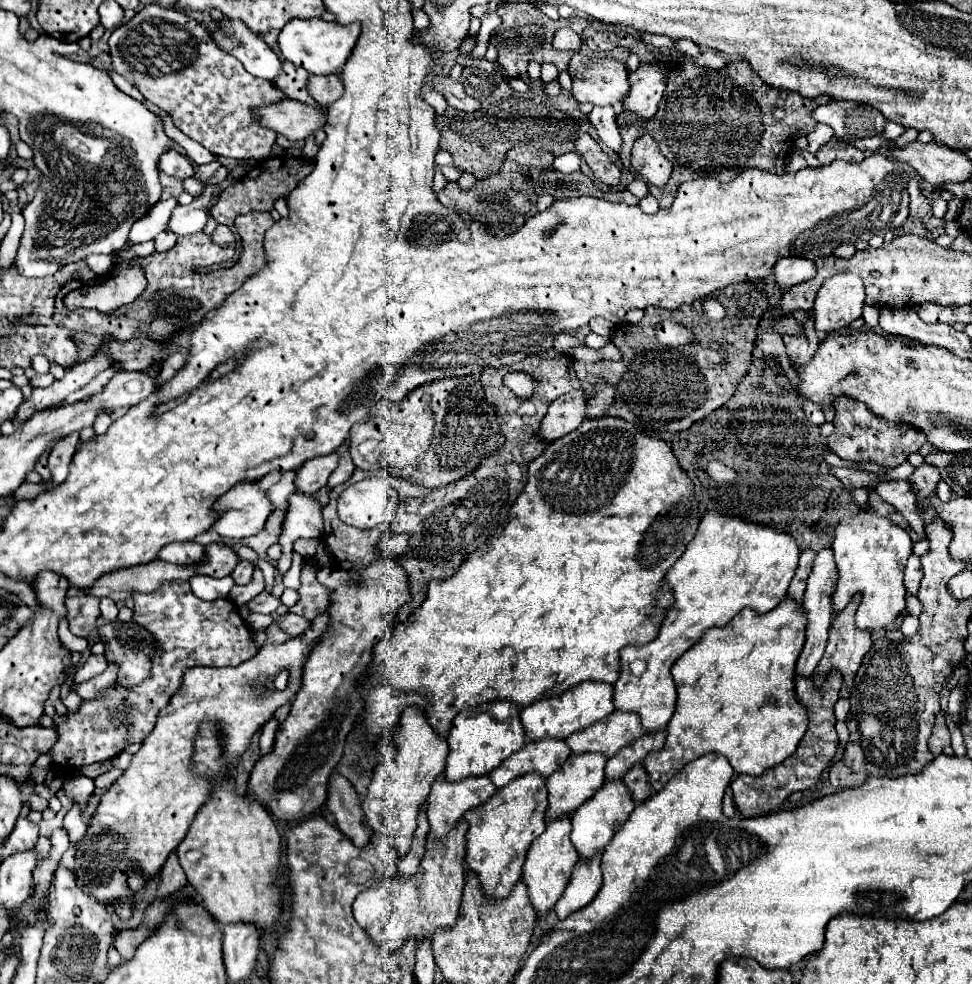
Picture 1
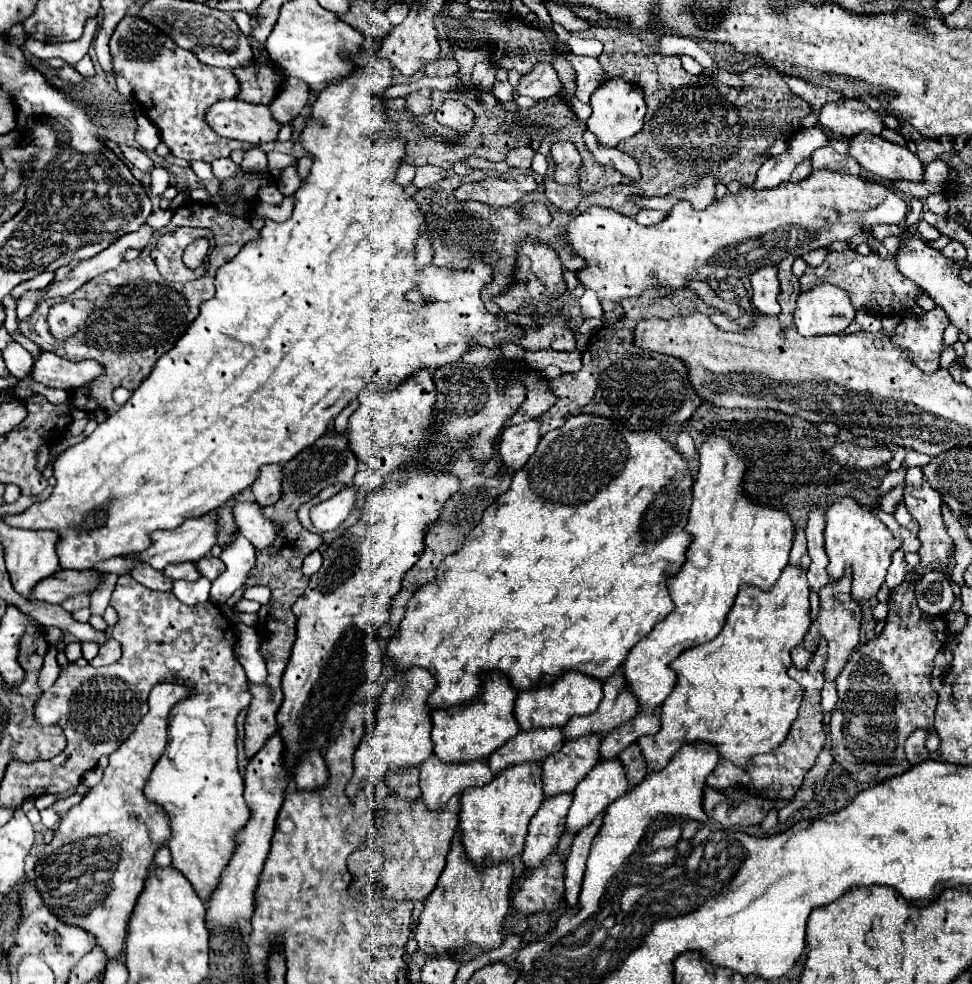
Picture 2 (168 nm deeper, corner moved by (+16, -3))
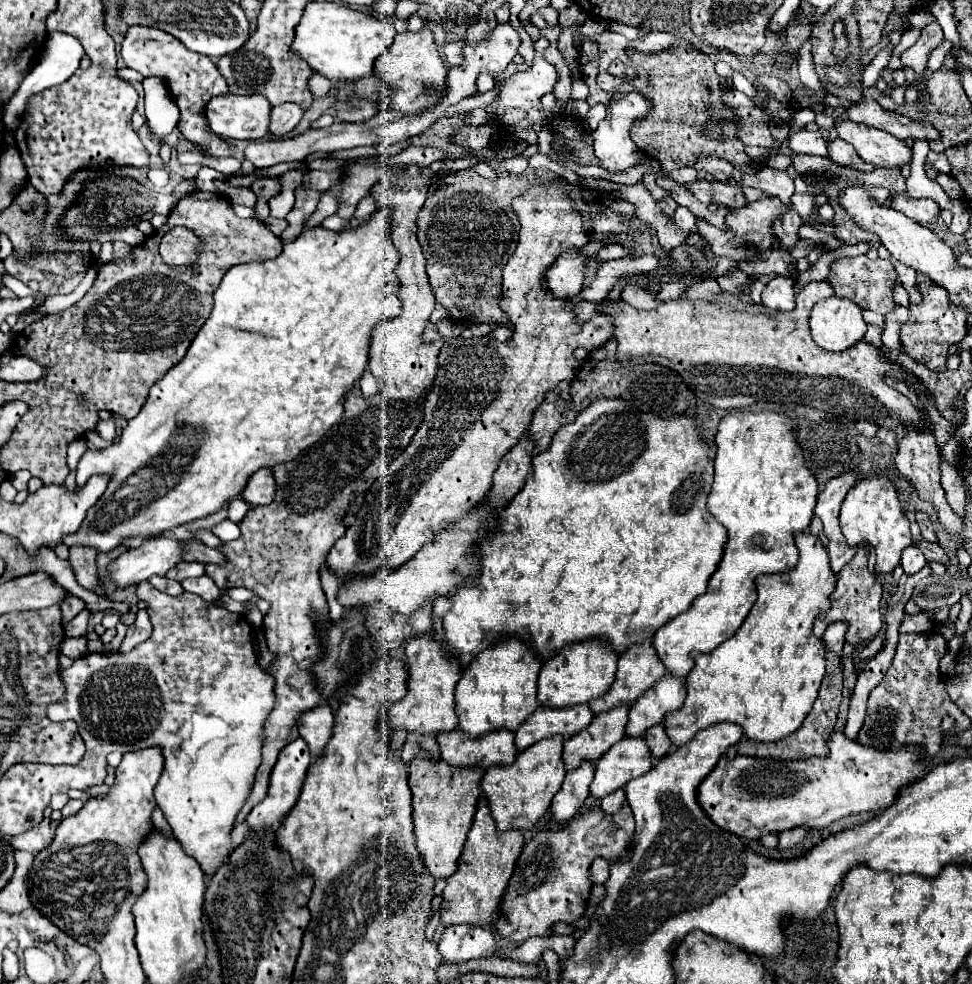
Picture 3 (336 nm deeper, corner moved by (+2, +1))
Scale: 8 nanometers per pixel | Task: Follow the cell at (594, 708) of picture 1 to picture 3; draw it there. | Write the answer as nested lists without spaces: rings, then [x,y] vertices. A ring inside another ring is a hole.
[[[590,638],[582,642],[572,642],[544,662],[538,678],[538,704],[548,708],[570,708],[576,704],[586,704],[606,692],[616,674],[616,652],[608,640]]]

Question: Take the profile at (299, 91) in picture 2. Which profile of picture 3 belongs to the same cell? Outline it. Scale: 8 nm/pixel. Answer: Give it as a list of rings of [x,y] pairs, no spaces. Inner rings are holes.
[[[284,104],[284,106],[272,108],[270,134],[276,138],[286,136],[288,132],[294,130],[294,126],[300,122],[302,116],[304,116],[304,110],[298,104]]]

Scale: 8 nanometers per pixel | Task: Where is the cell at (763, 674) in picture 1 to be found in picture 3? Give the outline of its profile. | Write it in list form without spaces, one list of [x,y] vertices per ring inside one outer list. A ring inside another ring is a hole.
[[[808,530],[796,532],[796,548],[800,550],[798,564],[784,574],[764,574],[756,578],[758,600],[738,632],[722,642],[716,650],[708,654],[698,654],[694,668],[686,676],[688,696],[680,710],[666,714],[664,726],[674,746],[682,746],[694,738],[694,734],[706,726],[718,722],[736,722],[744,728],[746,738],[756,742],[776,742],[800,728],[806,714],[818,696],[820,682],[824,678],[824,640],[814,636],[812,624],[820,612],[830,608],[830,594],[838,582],[836,574],[830,570],[830,556],[816,536]]]

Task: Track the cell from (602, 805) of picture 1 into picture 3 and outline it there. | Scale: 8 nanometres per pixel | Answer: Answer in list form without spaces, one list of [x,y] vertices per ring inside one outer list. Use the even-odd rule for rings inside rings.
[[[624,736],[616,742],[596,764],[596,774],[590,784],[590,794],[594,798],[604,798],[606,794],[626,786],[628,780],[646,774],[652,766],[652,754],[642,736]]]

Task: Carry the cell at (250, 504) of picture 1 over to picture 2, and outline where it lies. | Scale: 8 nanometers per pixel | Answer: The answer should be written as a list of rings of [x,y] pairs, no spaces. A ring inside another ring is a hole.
[[[208,514],[208,516],[200,516],[200,518],[186,518],[180,528],[156,532],[156,534],[152,534],[152,540],[154,540],[152,546],[146,548],[140,556],[130,556],[128,568],[134,566],[136,558],[148,562],[156,570],[164,570],[166,564],[170,564],[170,562],[186,562],[186,560],[196,562],[196,560],[204,558],[218,544],[218,518],[216,518],[216,514],[212,514],[212,516]]]

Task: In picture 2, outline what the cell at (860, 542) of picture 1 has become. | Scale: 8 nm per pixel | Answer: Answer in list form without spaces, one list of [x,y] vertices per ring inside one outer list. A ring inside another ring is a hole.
[[[842,498],[832,504],[826,512],[826,530],[824,530],[824,548],[830,558],[828,576],[832,582],[844,576],[844,568],[852,570],[852,598],[860,604],[878,594],[884,584],[886,570],[890,566],[892,552],[900,548],[900,542],[890,534],[890,530],[864,506],[852,498]]]

